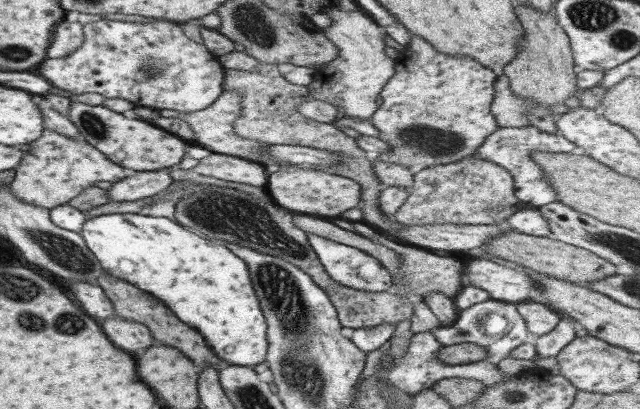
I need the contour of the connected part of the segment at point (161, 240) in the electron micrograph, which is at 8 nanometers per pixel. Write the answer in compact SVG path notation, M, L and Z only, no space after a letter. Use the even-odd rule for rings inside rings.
M140 213L103 214L87 218L80 235L89 250L99 259L105 272L117 278L123 278L137 288L153 294L165 306L169 306L185 324L193 326L213 352L223 358L228 365L255 367L266 360L267 322L259 308L259 300L251 286L247 264L237 258L225 246L217 246L211 240L199 238L187 228L169 220L167 217L153 217Z

